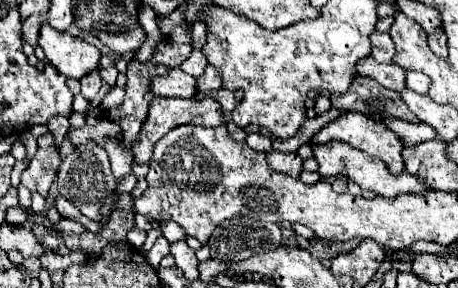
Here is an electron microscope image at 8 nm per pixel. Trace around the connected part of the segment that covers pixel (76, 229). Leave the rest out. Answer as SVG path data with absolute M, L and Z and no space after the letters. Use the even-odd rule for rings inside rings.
M63 218L60 222L53 224L55 230L63 232L83 233L86 229L78 222Z

